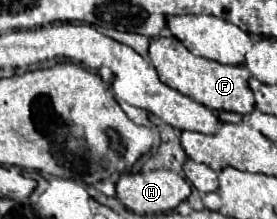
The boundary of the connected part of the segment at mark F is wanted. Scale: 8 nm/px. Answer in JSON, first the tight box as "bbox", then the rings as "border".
{"bbox":[150,38,254,114],"border":[[[156,38],[150,44],[150,62],[154,64],[158,78],[182,92],[184,96],[208,106],[214,112],[238,112],[238,114],[250,114],[254,110],[254,94],[248,86],[248,78],[252,76],[246,66],[226,66],[218,64],[200,56],[194,56],[190,50],[182,46],[176,38]]]}

